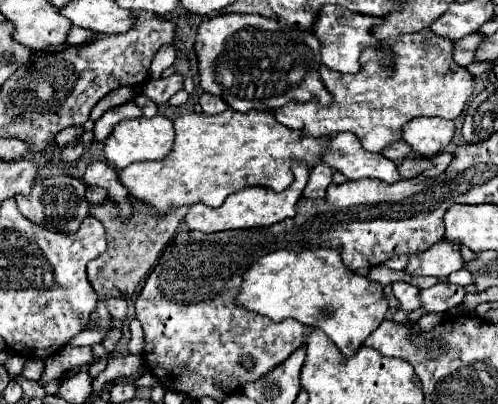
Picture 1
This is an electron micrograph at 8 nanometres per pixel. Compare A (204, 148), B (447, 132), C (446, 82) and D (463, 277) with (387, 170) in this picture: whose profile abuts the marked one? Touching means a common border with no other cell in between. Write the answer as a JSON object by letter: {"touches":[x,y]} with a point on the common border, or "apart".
{"A":{"touches":[328,148]},"B":"apart","C":{"touches":[359,140]},"D":"apart"}

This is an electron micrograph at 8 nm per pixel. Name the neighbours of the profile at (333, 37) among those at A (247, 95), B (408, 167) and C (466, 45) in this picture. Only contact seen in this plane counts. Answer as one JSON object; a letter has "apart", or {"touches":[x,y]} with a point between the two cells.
{"A":{"touches":[320,46]},"B":"apart","C":"apart"}

